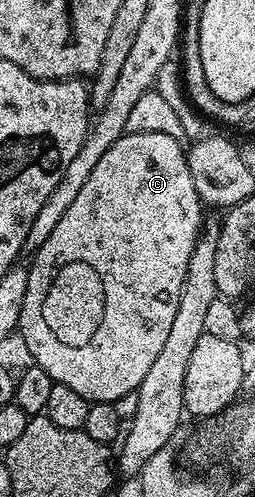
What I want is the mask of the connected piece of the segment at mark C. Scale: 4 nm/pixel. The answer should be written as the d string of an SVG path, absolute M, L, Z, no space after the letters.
M133 131L124 133L111 146L109 153L97 161L97 169L89 173L89 181L85 181L81 193L77 193L73 205L65 212L65 217L57 221L53 233L45 240L45 245L36 251L27 267L29 285L25 285L25 305L21 305L18 334L23 334L23 343L32 355L34 366L45 369L55 383L69 385L76 393L81 393L88 403L114 403L130 396L139 390L141 381L145 381L145 373L149 373L157 353L169 338L169 328L173 325L173 317L177 313L177 301L181 301L181 289L185 285L185 269L189 269L189 257L193 257L193 245L197 241L205 218L205 207L201 202L197 189L193 185L193 177L189 173L187 152L184 144L160 131Z

